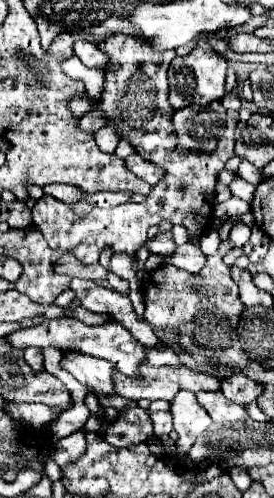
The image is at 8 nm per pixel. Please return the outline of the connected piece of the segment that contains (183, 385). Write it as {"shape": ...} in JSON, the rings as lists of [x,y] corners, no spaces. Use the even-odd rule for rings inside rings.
{"shape":[[[141,367],[141,377],[125,377],[123,373],[113,373],[113,385],[117,385],[117,395],[125,399],[165,399],[171,401],[179,389],[189,389],[194,394],[199,391],[219,391],[219,379],[207,373],[195,373],[187,367]]]}

